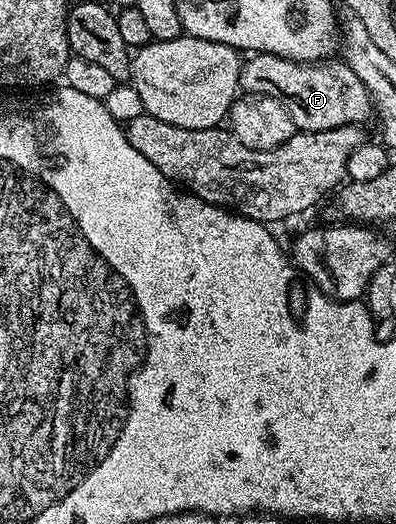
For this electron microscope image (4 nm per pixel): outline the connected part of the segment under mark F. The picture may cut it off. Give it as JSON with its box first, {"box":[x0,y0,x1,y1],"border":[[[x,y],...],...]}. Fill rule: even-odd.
{"box":[238,52,375,132],"border":[[[255,52],[243,59],[238,82],[243,93],[276,98],[276,102],[288,110],[297,131],[323,132],[349,124],[365,125],[365,120],[375,115],[374,99],[348,65],[330,63],[334,62],[289,60],[276,54]]]}

